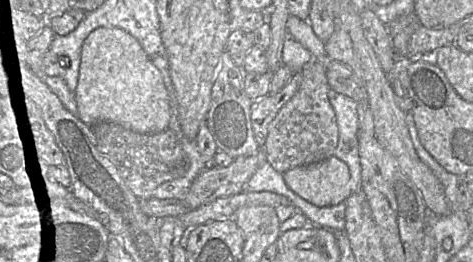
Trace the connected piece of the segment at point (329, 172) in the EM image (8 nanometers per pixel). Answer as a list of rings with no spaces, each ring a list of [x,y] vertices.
[[[333,155],[283,173],[283,179],[292,191],[319,207],[345,201],[352,193],[350,178],[346,163]]]

